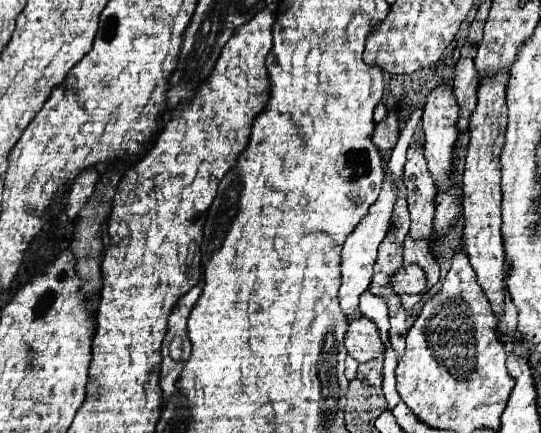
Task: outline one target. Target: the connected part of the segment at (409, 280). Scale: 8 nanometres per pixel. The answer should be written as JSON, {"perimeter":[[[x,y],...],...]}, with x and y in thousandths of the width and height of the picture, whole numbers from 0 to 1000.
{"perimeter":[[[760,607],[752,617],[745,612],[738,626],[730,626],[730,635],[723,635],[719,654],[723,654],[723,667],[734,681],[745,681],[745,677],[778,681],[778,677],[789,672],[786,630],[782,630],[782,621],[771,607]]]}

